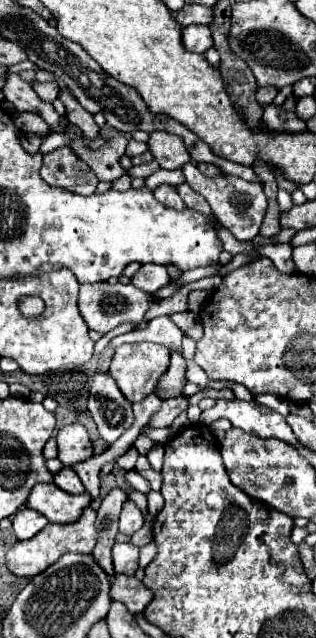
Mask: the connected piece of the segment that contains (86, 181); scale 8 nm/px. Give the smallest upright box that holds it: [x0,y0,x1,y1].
[41,146,99,196]

